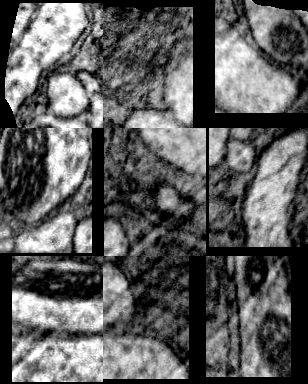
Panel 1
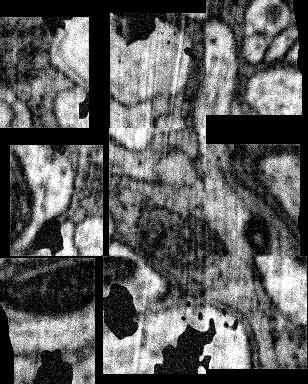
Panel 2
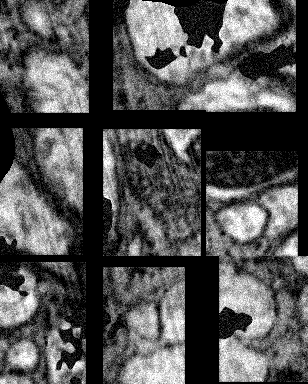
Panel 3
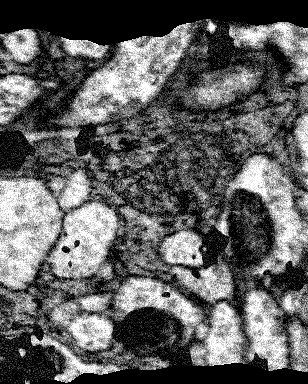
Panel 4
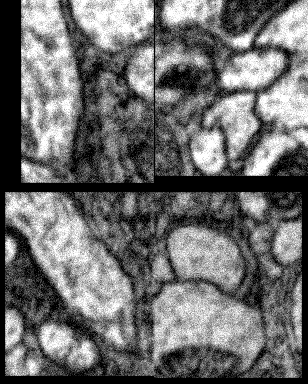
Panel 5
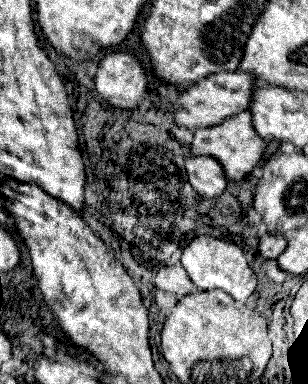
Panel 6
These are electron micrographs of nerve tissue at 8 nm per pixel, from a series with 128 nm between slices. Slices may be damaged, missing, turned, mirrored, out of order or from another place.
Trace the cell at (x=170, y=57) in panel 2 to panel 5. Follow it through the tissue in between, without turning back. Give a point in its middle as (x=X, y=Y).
(x=195, y=334)

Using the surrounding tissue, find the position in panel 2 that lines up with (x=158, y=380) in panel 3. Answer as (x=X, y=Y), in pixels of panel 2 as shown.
(x=134, y=67)

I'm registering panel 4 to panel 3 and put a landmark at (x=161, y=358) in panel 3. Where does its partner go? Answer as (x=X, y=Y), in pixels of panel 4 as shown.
(x=47, y=196)

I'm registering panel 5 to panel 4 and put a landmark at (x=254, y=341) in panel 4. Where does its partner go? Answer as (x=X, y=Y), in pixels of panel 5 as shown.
(x=303, y=74)

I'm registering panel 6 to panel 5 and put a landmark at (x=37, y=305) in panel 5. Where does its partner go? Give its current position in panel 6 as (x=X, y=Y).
(x=36, y=315)

